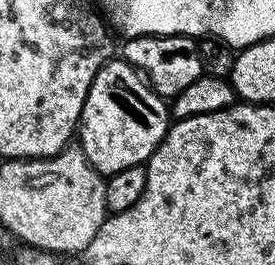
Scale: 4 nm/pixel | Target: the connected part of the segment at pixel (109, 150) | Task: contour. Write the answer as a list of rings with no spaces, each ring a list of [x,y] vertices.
[[[111,58],[95,74],[83,102],[79,147],[96,172],[108,178],[119,170],[144,165],[169,130],[171,108],[123,58]]]

